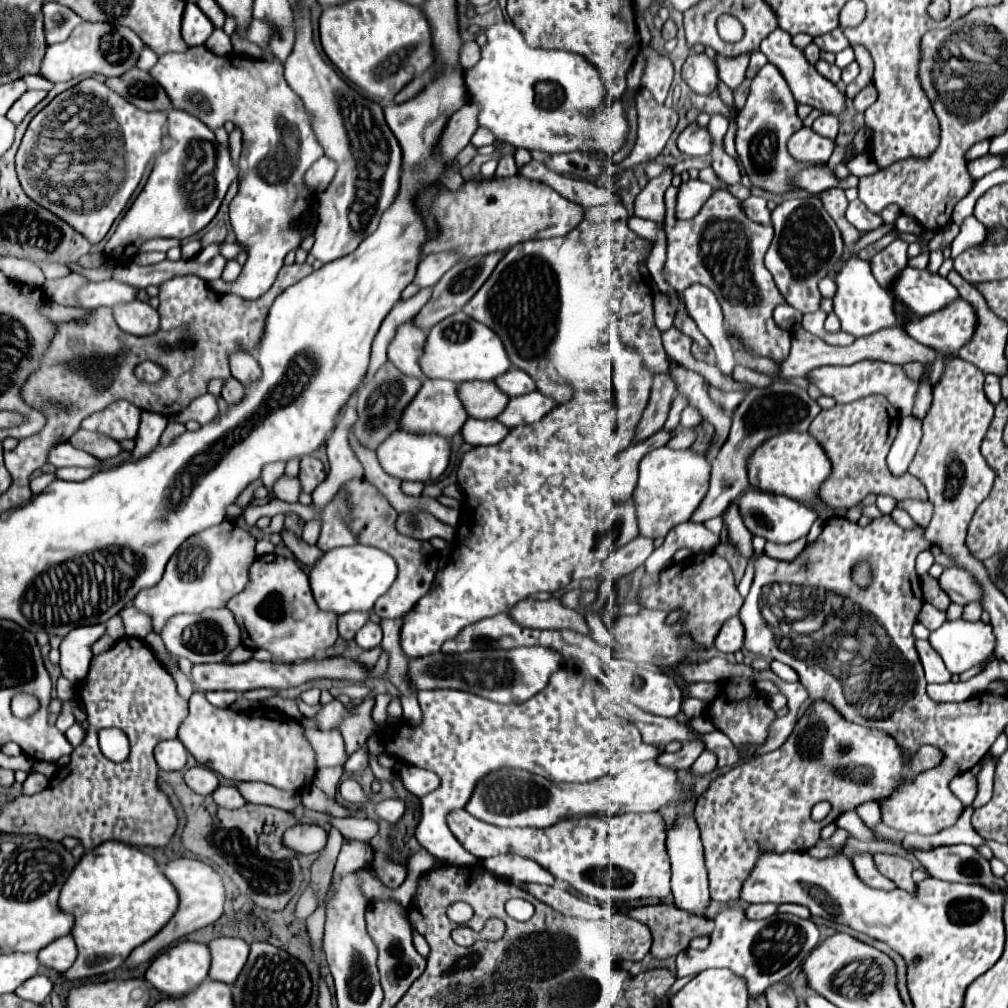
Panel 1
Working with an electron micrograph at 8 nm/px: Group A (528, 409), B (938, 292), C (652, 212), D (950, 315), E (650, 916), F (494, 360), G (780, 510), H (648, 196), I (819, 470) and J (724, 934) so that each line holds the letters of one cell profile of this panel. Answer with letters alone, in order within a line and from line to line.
A
B
C H
D
E
F
G
I
J

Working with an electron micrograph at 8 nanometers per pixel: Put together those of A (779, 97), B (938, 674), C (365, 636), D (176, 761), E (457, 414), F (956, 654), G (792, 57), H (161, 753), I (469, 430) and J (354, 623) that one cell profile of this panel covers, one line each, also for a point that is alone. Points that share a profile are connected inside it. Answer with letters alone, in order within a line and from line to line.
A
B
C
D H
E
F
G
I
J

